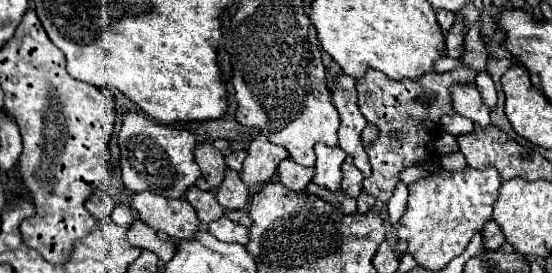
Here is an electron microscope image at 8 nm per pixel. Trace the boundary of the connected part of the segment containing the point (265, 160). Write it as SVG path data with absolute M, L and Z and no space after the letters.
M258 135L248 147L244 169L240 173L242 181L248 187L268 183L284 157L288 157L288 151L284 147L272 145L264 135Z

